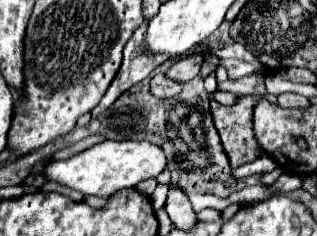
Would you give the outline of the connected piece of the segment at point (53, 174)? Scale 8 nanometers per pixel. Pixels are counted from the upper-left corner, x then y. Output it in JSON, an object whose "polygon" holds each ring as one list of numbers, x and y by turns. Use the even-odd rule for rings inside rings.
{"polygon":[[105,140,97,144,95,148,89,148,87,152,81,152,73,158,59,160,59,162,49,162,45,168,47,180,65,184,73,190,83,192,85,196,101,196,109,198,119,190,133,188,143,180,157,178,165,170,165,154,159,146,143,140,143,142,133,142,133,140]]}

